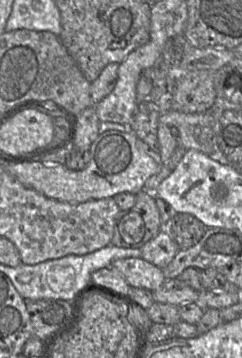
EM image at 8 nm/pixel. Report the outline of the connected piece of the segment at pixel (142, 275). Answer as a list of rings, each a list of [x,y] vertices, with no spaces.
[[[125,258],[113,262],[116,269],[133,288],[155,291],[166,281],[163,269],[160,269],[143,258]]]

